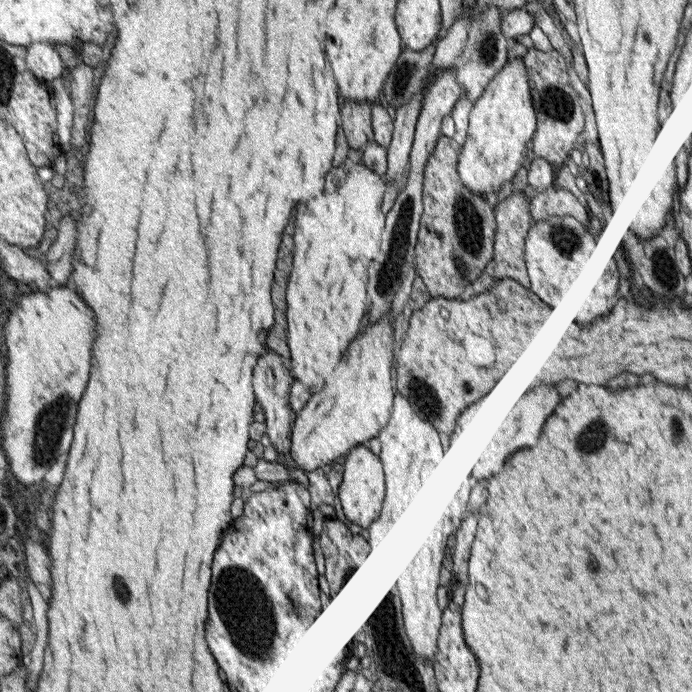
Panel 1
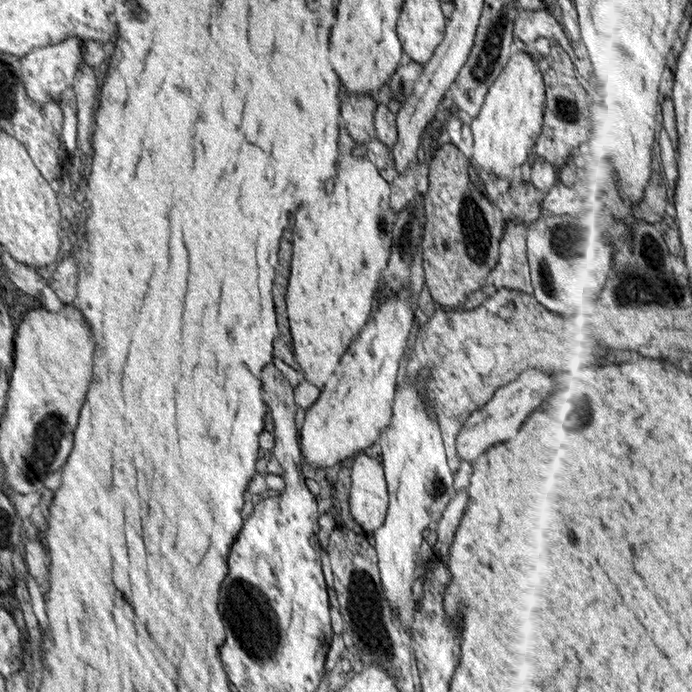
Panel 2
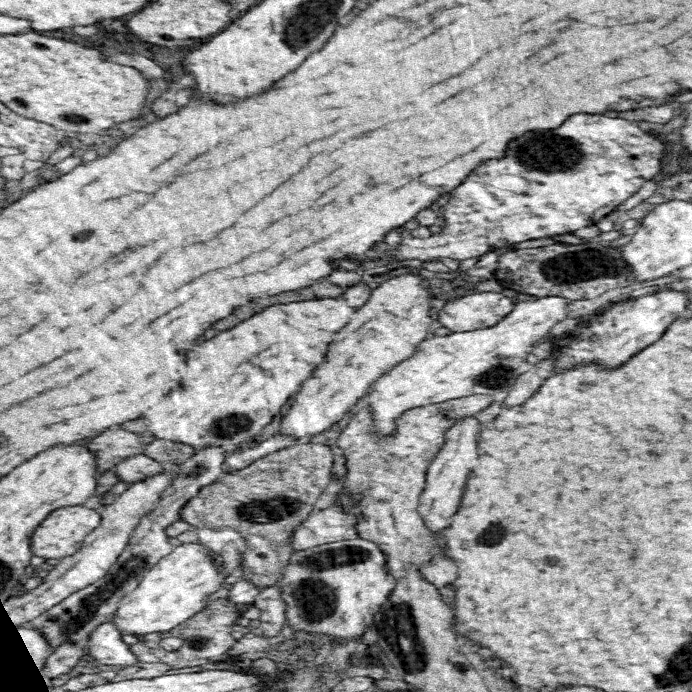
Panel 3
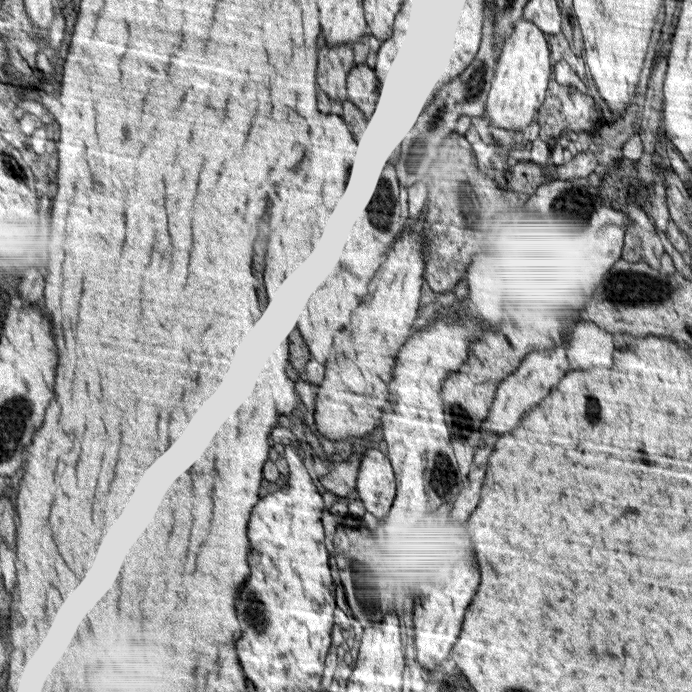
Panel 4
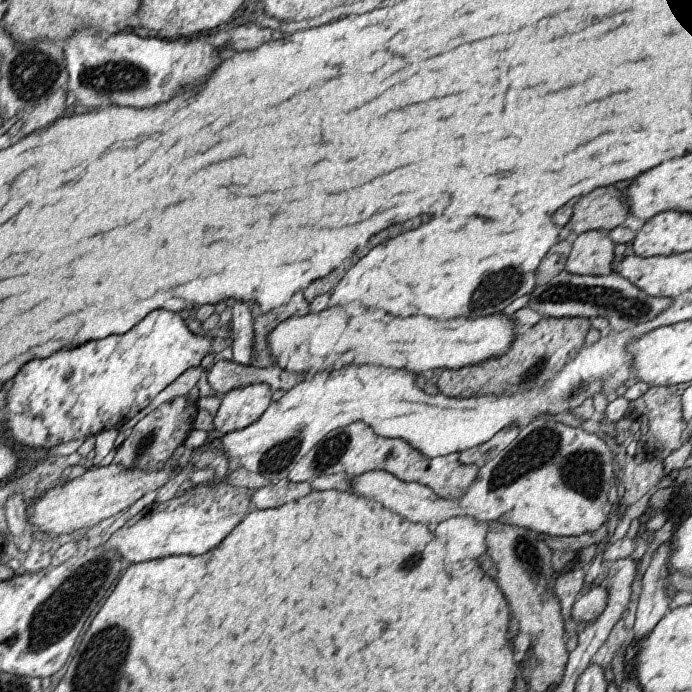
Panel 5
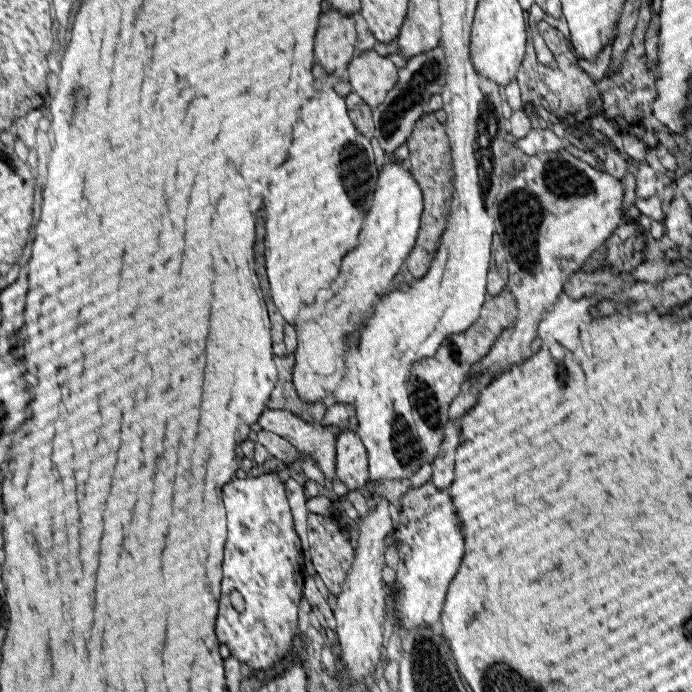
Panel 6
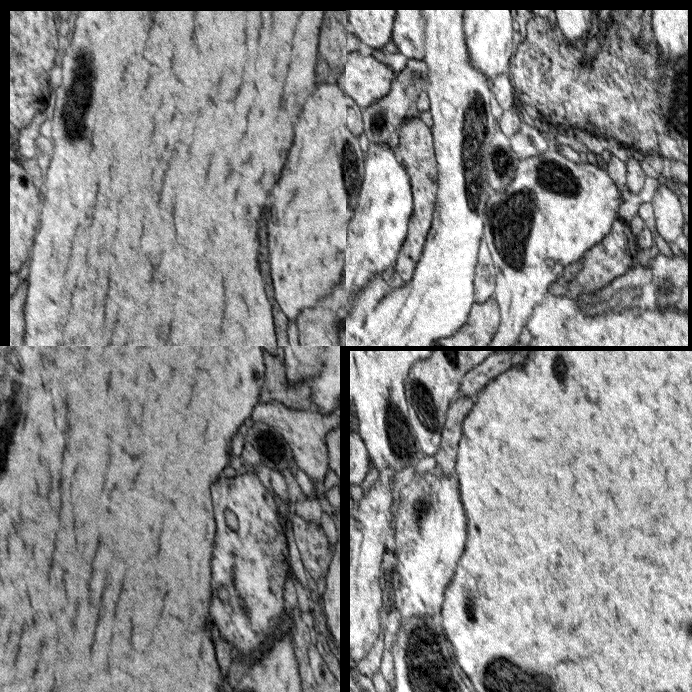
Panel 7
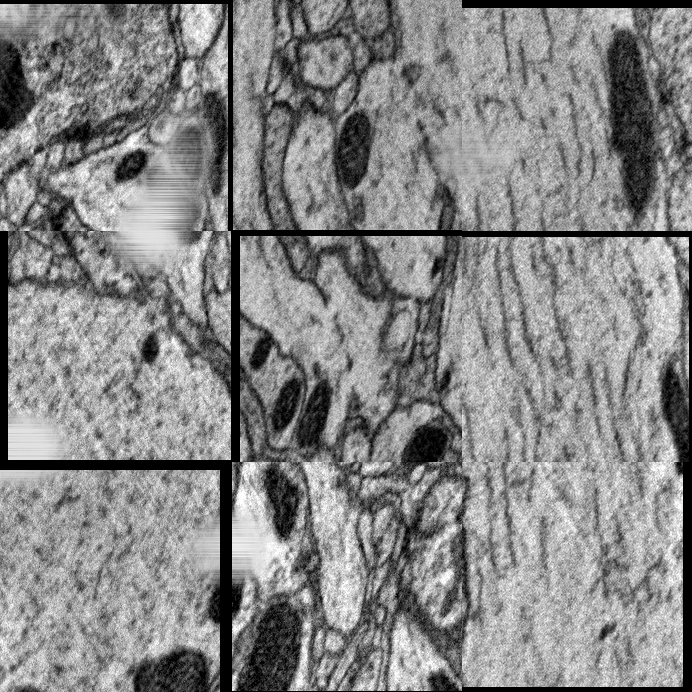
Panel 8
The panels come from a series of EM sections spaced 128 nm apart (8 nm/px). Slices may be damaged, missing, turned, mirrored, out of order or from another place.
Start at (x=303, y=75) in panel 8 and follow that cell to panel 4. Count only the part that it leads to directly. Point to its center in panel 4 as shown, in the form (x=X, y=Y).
(x=361, y=83)

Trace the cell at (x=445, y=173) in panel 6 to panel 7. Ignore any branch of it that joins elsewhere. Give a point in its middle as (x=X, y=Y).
(x=417, y=151)

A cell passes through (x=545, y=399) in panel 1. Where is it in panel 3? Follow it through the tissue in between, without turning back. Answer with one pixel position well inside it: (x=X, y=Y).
(x=447, y=475)

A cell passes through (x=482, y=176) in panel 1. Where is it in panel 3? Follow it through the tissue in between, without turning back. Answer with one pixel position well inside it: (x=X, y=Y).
(x=181, y=584)

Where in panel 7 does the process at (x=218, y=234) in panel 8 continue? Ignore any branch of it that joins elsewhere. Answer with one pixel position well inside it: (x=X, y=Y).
(x=485, y=280)

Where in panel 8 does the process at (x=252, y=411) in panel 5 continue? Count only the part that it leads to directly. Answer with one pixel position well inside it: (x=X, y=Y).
(x=356, y=447)

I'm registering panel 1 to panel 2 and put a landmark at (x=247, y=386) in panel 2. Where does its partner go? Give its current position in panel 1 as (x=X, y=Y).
(x=238, y=374)

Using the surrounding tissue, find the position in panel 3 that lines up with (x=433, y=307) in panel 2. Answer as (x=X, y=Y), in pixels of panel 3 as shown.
(x=337, y=444)

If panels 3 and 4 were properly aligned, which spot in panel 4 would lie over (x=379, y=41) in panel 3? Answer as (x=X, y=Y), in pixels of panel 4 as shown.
(x=67, y=487)

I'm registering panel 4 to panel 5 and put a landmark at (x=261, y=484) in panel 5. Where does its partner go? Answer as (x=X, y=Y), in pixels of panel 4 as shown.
(x=449, y=495)

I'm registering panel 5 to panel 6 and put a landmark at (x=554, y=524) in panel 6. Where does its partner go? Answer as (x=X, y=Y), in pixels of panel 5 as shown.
(x=282, y=612)

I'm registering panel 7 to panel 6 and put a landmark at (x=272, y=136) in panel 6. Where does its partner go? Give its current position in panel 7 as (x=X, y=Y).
(x=282, y=146)

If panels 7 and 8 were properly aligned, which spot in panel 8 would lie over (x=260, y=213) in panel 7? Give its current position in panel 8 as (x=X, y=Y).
(x=443, y=202)

